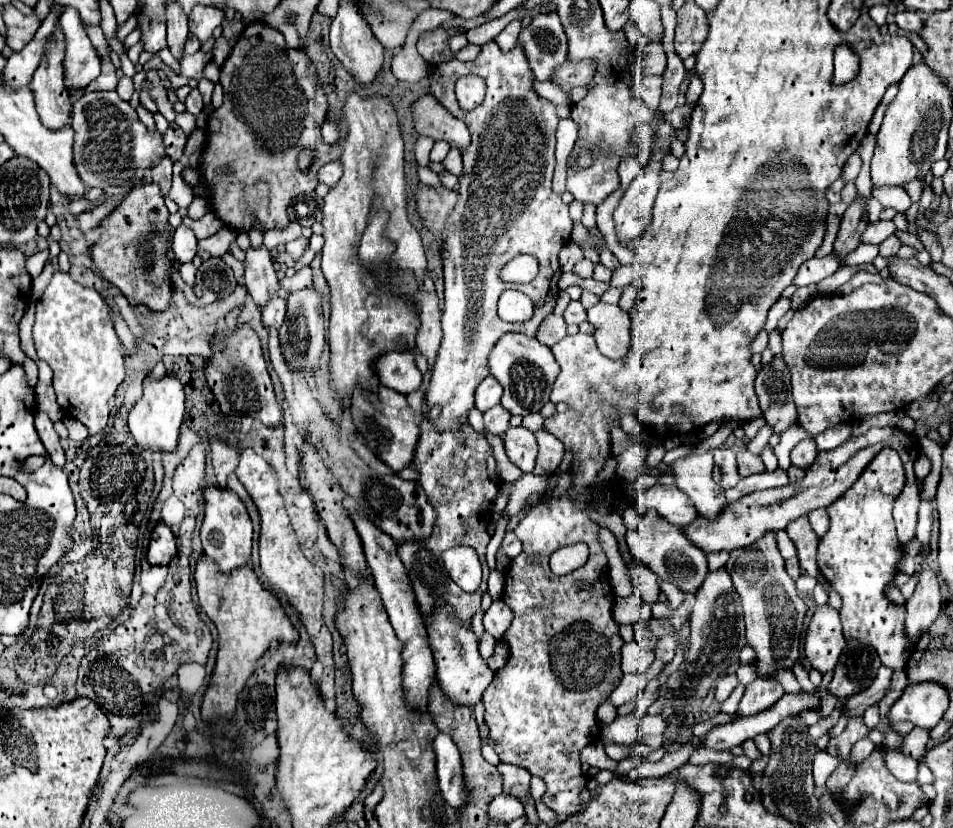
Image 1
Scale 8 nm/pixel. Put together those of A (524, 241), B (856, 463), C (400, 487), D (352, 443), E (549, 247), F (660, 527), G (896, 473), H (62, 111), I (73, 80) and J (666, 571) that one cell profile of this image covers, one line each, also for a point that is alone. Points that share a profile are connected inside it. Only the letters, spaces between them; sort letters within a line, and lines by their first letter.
A E
B
C D
F J
G
H
I

